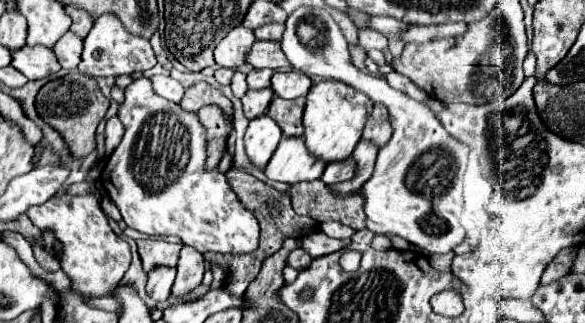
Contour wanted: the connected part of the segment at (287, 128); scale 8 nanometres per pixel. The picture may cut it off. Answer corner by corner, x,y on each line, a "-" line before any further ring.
280,97
272,99
268,107
268,115
280,125
284,137
300,137
304,133
304,127
302,127
304,103
306,103
306,97
298,97
292,101
280,99

